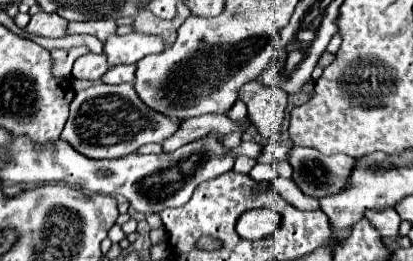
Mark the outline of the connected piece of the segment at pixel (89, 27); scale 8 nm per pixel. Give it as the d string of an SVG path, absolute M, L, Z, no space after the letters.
M99 19L99 21L81 21L81 23L69 23L67 27L67 33L69 35L75 35L75 33L81 33L81 35L95 35L99 41L105 41L109 35L115 33L115 21L111 19Z

